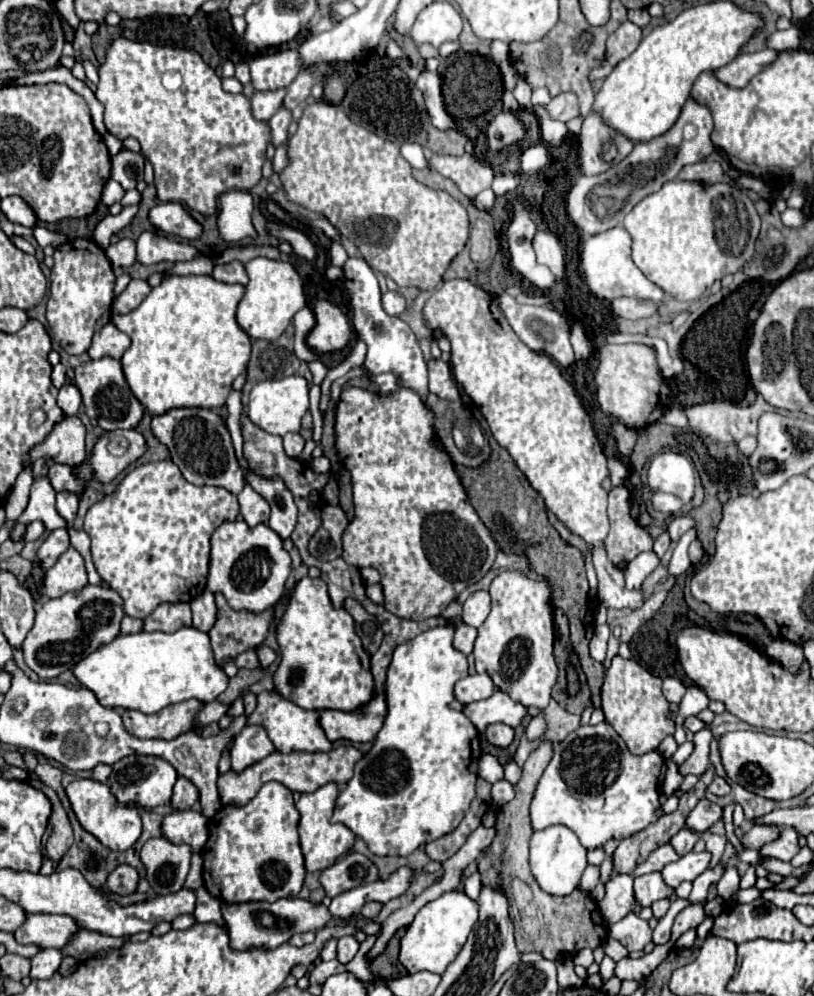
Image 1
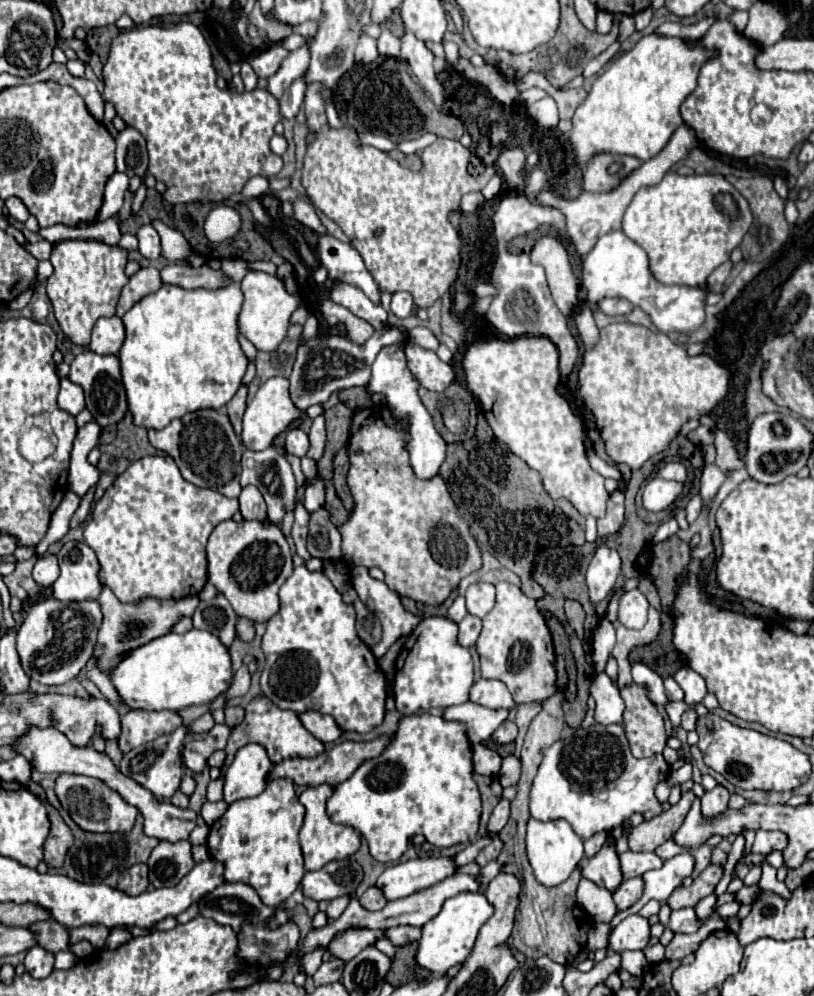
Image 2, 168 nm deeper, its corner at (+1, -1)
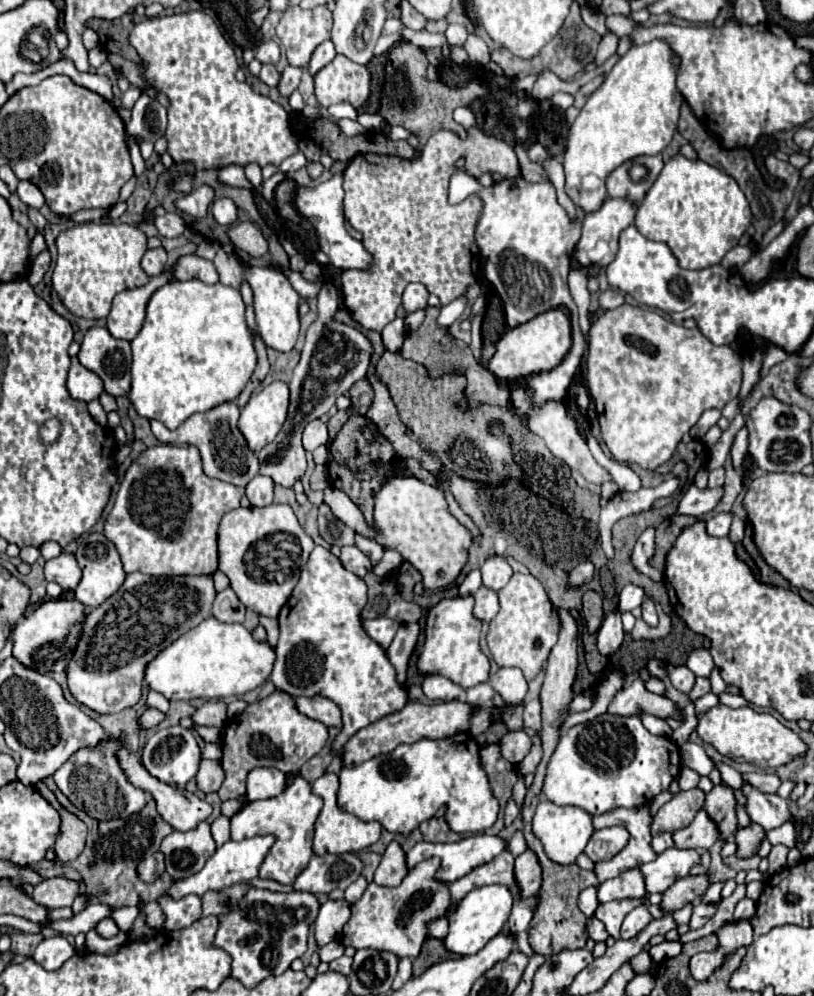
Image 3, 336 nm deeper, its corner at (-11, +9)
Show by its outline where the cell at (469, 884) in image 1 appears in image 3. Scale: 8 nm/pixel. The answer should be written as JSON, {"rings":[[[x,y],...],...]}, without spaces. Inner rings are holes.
{"rings":[[[517,830],[513,834],[513,838],[509,840],[509,850],[513,856],[519,856],[521,852],[527,850],[527,842],[525,842],[525,836],[523,836],[523,830]]]}

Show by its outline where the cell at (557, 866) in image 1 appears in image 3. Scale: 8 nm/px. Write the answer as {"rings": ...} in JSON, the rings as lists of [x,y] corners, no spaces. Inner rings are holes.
{"rings":[[[541,798],[535,810],[531,828],[533,828],[533,834],[541,840],[547,856],[557,864],[573,864],[575,858],[585,850],[585,844],[589,842],[595,830],[591,824],[591,816],[585,810],[577,806],[557,806],[545,798]]]}

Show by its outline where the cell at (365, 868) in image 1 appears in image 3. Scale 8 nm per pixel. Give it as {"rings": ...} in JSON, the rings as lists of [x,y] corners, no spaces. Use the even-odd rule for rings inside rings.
{"rings":[[[323,854],[313,856],[307,868],[293,882],[293,890],[307,892],[325,892],[329,894],[335,888],[345,890],[361,874],[361,860],[355,854]]]}

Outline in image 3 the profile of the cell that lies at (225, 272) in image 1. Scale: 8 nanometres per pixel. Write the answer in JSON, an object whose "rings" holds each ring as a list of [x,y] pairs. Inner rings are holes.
{"rings":[[[195,254],[179,256],[175,266],[171,268],[171,272],[173,272],[173,280],[193,280],[193,278],[197,278],[205,284],[215,284],[219,280],[219,274],[217,274],[213,262],[199,258]]]}

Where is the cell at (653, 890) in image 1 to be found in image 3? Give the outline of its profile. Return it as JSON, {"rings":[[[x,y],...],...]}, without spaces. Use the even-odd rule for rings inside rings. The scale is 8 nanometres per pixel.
{"rings":[[[639,868],[627,870],[625,874],[611,878],[609,882],[603,882],[599,886],[599,902],[611,902],[611,900],[623,900],[623,898],[641,898],[645,896],[645,882],[639,872]]]}

